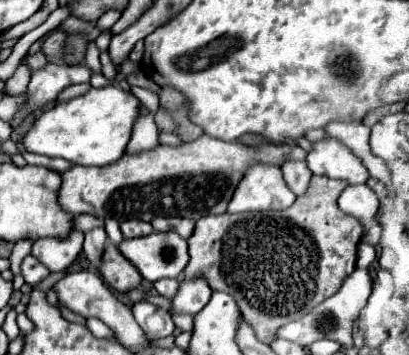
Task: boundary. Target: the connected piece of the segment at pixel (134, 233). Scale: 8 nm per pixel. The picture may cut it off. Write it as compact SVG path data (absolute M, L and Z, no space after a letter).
M130 219L130 221L124 221L122 225L120 225L120 229L122 229L122 233L124 233L124 237L144 237L144 235L150 235L154 229L152 229L152 225L150 223L146 223L146 221L138 221L138 219Z

